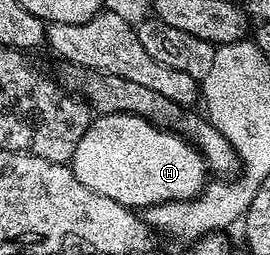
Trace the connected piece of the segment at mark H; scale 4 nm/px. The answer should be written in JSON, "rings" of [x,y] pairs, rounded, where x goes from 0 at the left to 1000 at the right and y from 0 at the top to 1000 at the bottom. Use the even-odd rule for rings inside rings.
{"rings":[[[500,439],[448,447],[367,447],[341,467],[330,510],[285,565],[256,655],[285,714],[448,792],[448,808],[489,824],[541,824],[574,800],[607,800],[630,784],[707,784],[752,749],[774,706],[774,663],[737,584],[704,549],[678,545],[626,502],[593,502],[563,471],[544,471]]]}

